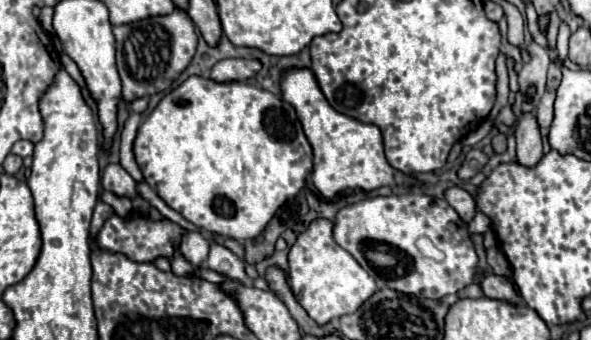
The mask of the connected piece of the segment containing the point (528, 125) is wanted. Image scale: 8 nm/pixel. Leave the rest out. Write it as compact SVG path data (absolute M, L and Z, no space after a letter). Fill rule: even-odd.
M525 114L523 120L517 124L515 138L517 138L517 162L525 168L537 166L543 156L543 142L533 114Z

